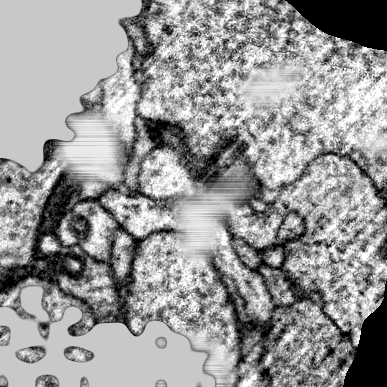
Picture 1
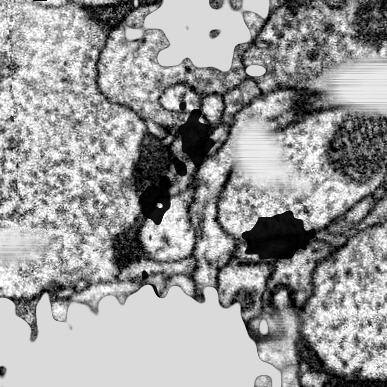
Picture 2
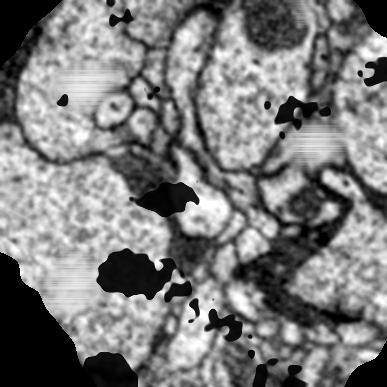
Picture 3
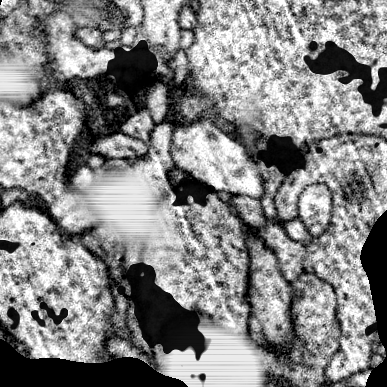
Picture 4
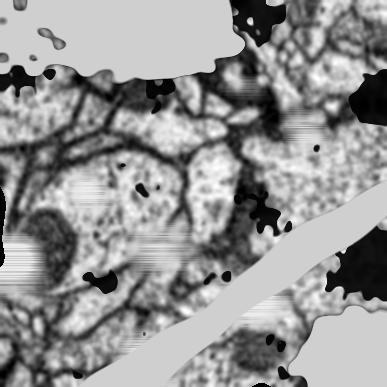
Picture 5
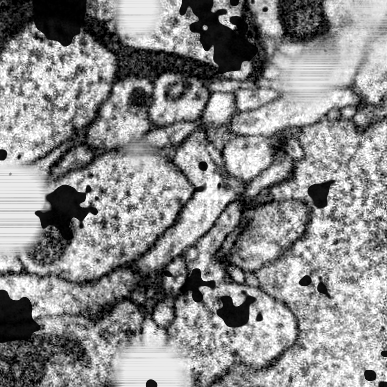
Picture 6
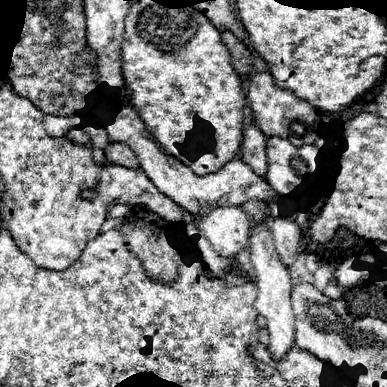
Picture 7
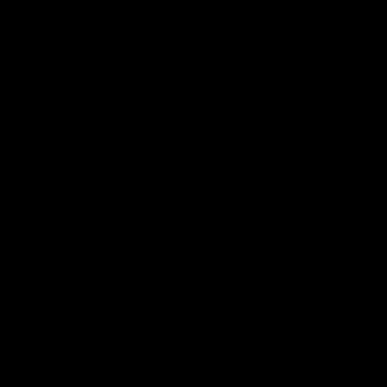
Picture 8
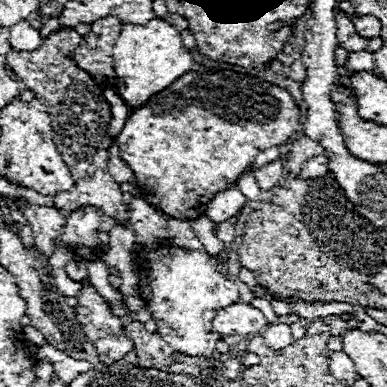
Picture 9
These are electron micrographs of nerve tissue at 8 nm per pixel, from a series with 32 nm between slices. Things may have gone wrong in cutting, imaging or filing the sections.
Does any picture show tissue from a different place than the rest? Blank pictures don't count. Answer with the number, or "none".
9

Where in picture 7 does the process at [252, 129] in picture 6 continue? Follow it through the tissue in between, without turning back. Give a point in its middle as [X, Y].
[273, 283]

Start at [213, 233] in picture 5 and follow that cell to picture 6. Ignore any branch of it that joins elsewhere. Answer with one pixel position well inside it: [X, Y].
[246, 158]

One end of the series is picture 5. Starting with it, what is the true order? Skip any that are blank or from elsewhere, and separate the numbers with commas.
5, 4, 3, 2, 1, 7, 6

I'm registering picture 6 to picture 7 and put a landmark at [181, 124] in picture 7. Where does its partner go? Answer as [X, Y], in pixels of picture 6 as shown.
[143, 214]

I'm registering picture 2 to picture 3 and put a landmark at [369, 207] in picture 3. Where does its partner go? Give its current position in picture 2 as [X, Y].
[289, 349]

